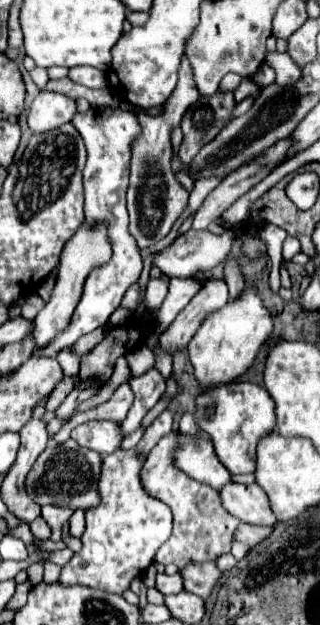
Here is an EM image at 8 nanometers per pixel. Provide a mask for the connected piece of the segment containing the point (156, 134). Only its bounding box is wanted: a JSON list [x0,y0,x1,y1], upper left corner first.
[127,58,199,248]

